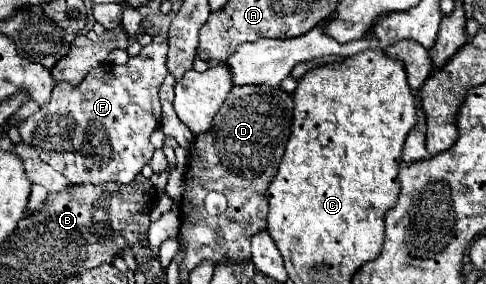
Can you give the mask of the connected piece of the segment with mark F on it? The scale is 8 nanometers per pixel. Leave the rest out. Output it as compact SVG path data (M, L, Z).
M154 36L152 44L144 46L138 56L130 58L124 66L110 64L110 70L102 74L90 74L78 88L54 86L50 104L40 108L36 114L26 118L18 128L26 144L34 146L40 158L54 170L64 174L72 184L130 184L136 174L150 162L155 148L150 144L150 134L160 126L162 106L158 100L158 90L166 78L166 36Z

